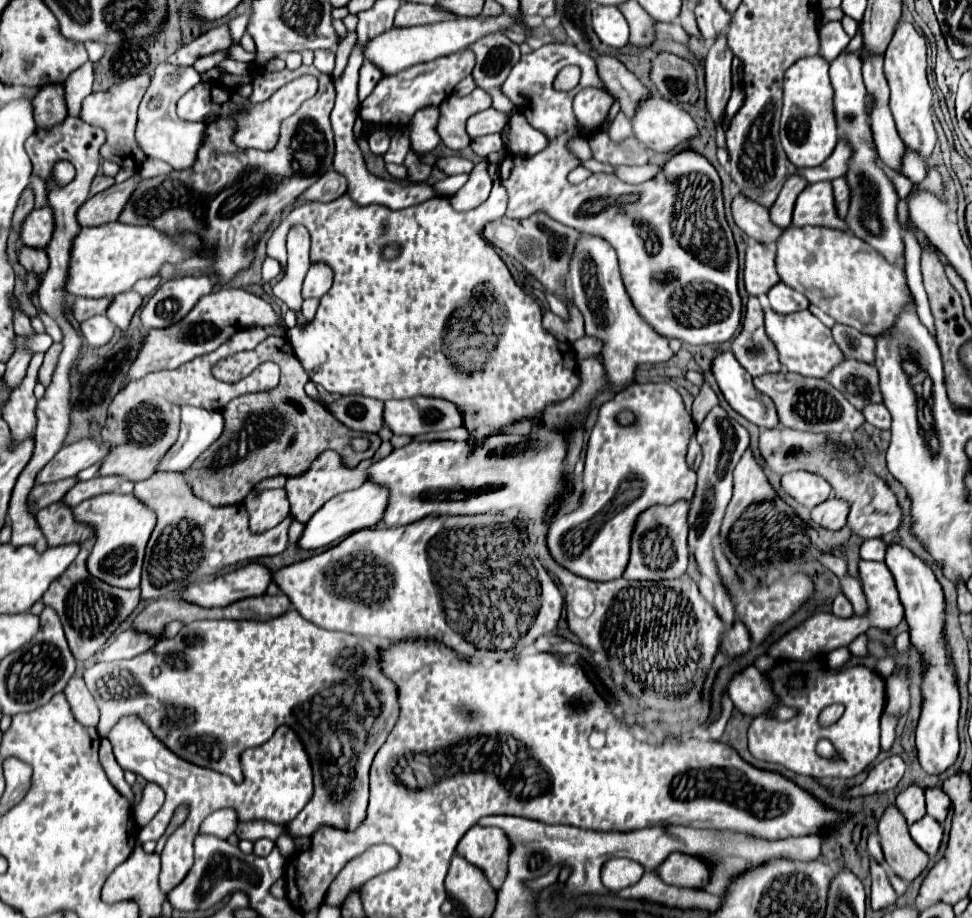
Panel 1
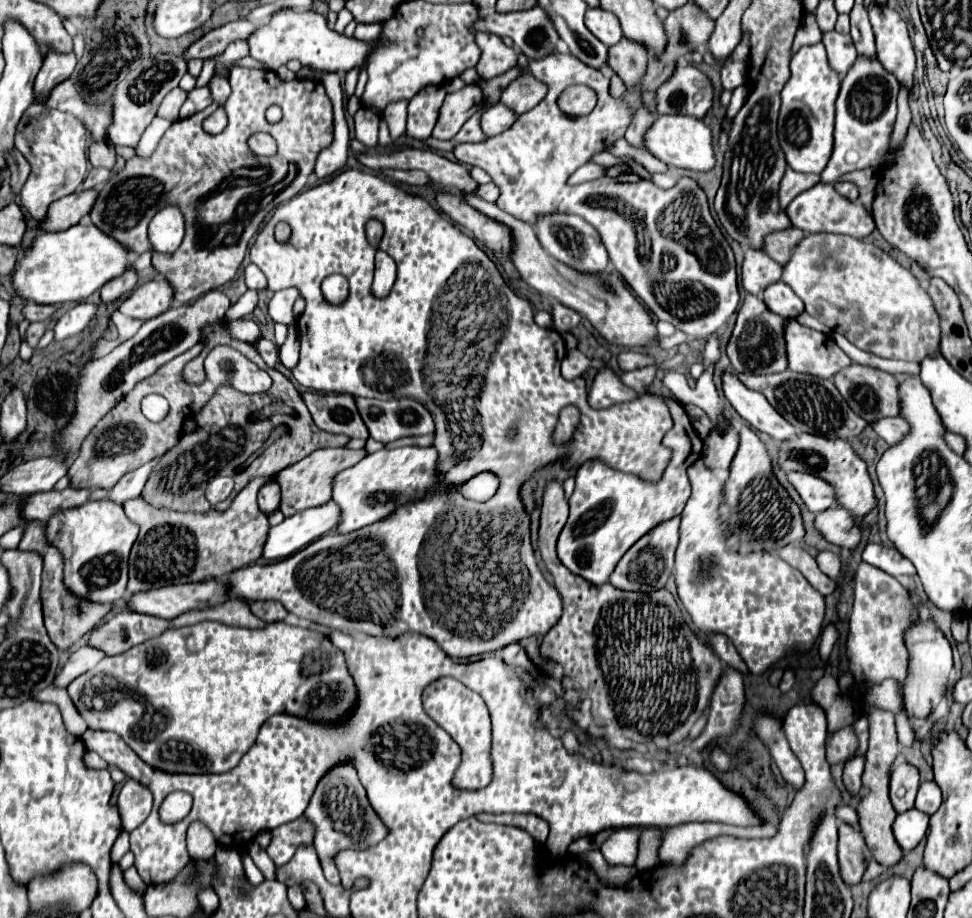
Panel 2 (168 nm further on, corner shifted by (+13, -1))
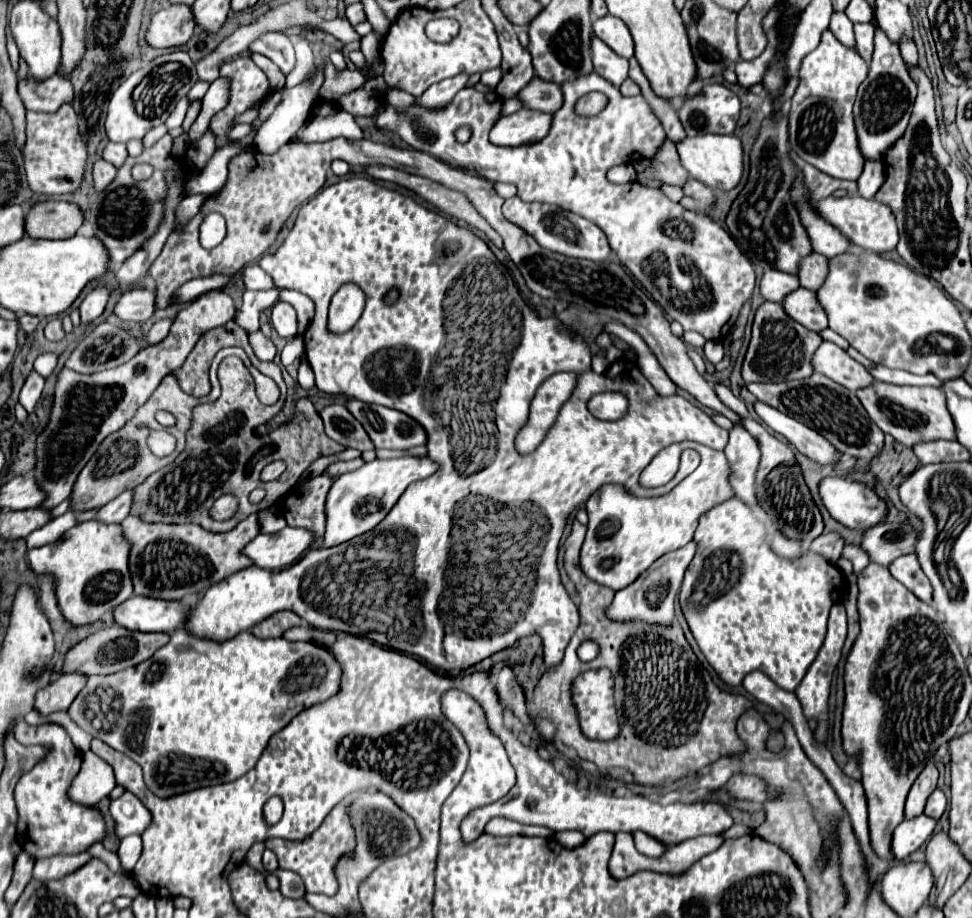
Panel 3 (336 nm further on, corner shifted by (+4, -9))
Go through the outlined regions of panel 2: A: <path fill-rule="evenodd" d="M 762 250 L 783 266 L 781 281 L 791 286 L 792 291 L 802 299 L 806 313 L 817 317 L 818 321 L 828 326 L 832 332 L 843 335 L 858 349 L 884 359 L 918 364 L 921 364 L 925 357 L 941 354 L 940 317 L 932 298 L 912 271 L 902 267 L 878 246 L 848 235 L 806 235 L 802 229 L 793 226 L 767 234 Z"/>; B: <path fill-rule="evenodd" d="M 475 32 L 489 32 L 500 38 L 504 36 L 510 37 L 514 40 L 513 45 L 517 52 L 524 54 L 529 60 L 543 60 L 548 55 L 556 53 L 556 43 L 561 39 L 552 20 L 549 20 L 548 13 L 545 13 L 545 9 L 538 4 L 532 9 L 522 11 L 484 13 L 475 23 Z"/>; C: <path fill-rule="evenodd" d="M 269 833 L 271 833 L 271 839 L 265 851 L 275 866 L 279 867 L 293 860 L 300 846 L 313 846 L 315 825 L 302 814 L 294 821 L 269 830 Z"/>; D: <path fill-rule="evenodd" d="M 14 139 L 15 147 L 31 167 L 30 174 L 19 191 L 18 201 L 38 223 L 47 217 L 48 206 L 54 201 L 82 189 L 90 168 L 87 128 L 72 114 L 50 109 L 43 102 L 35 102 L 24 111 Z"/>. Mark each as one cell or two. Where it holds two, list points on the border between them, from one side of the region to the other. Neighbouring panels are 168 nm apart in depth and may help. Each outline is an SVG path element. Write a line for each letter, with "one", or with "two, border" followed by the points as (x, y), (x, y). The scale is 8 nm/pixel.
A: two, border (805, 234), (791, 250), (786, 263), (782, 265)
B: one
C: one
D: one

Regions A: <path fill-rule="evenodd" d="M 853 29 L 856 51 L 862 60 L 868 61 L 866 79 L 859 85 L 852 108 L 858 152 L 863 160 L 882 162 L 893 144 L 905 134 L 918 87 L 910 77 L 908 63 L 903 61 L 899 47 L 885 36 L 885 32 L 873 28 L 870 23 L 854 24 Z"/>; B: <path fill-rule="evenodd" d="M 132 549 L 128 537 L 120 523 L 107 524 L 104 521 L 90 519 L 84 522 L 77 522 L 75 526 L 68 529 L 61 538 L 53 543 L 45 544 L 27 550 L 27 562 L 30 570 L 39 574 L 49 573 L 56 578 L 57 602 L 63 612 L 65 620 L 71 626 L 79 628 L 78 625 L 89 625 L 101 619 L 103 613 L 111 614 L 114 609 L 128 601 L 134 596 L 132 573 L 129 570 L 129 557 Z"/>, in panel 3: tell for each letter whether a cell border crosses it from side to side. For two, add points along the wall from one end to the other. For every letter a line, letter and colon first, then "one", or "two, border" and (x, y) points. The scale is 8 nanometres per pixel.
A: two, border (876, 29), (873, 32), (873, 49), (868, 61)
B: one

